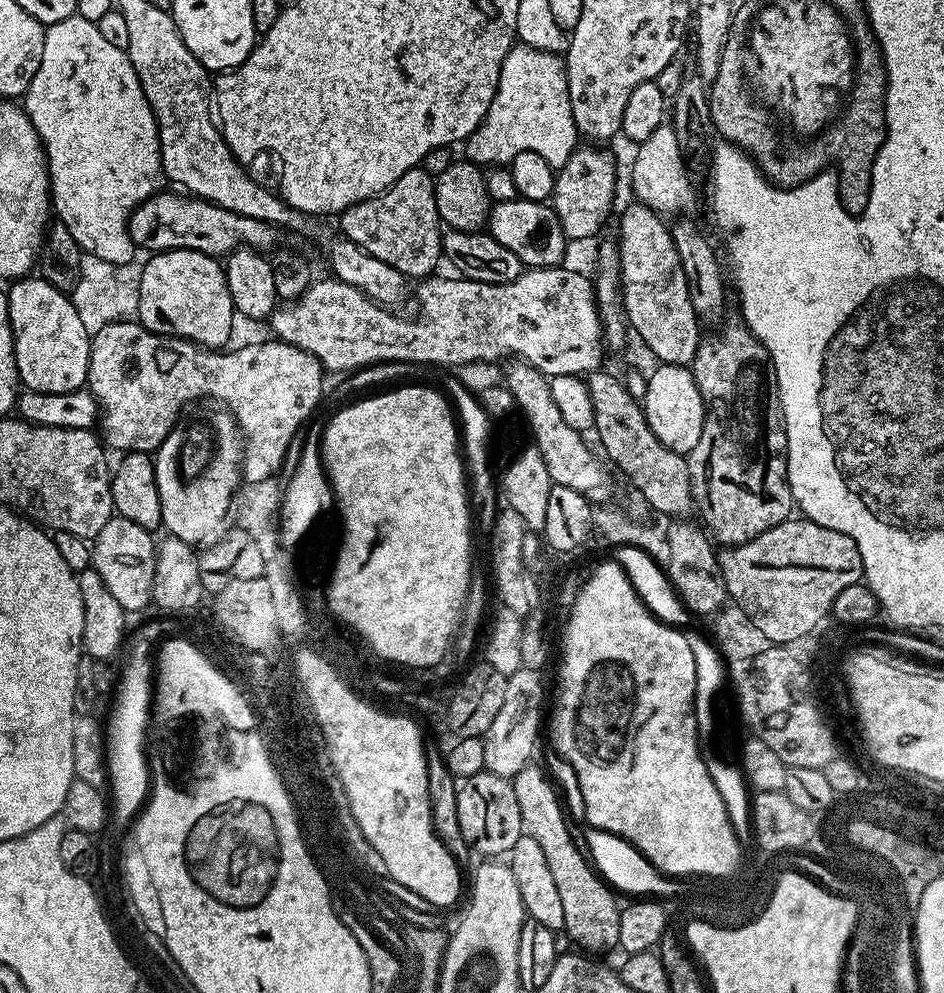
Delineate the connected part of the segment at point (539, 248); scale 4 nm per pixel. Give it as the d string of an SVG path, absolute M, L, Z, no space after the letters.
M517 198L492 204L486 228L492 237L506 246L506 250L514 250L514 254L518 254L521 265L528 268L554 268L563 261L560 259L564 256L566 237L551 203Z

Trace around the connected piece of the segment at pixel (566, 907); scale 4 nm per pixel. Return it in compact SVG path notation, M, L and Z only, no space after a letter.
M528 764L515 776L512 789L522 813L524 832L534 837L545 855L546 862L549 863L554 886L561 897L563 931L567 933L573 945L583 951L597 954L596 952L612 948L614 950L620 943L620 904L614 898L615 893L595 872L585 853L582 854L576 846L564 820L558 796L545 772L538 764Z

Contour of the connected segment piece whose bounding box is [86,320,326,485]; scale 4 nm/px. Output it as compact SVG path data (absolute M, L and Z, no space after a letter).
M126 320L100 326L91 341L92 353L88 359L86 388L96 400L98 428L102 433L103 443L109 449L117 448L120 454L155 453L172 429L177 427L183 404L200 400L203 396L213 396L217 405L231 412L240 428L244 442L242 480L245 485L266 482L277 475L276 471L283 466L284 459L288 456L288 447L291 446L296 431L309 423L308 415L319 406L320 395L324 392L326 369L320 365L318 358L298 346L285 344L283 340L275 338L269 338L265 344L248 344L245 348L228 352L229 350L202 348L191 340L183 340L177 336L154 334L139 322Z

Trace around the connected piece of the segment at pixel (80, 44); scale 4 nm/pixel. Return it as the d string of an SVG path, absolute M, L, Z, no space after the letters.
M78 15L47 25L42 62L22 97L22 107L44 144L55 219L65 224L83 253L92 253L105 262L130 262L137 246L128 236L128 219L139 204L161 191L160 180L165 174L160 165L160 127L127 51L106 42L96 24Z

